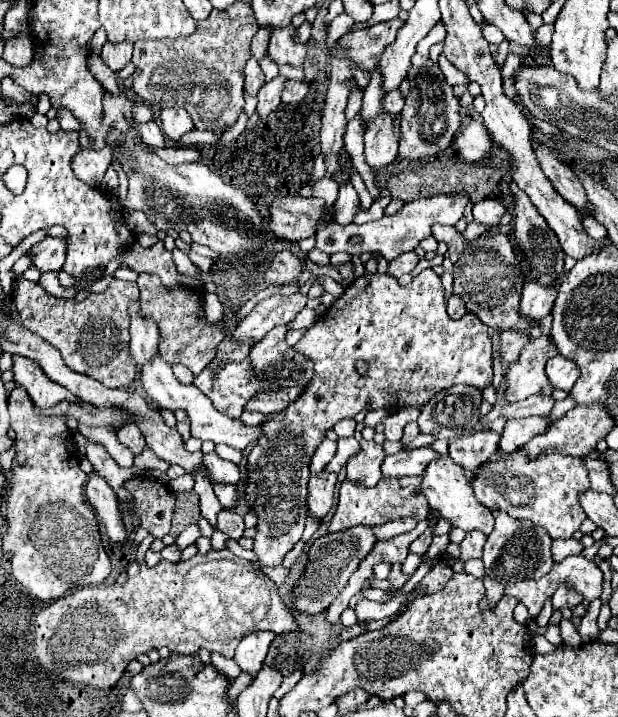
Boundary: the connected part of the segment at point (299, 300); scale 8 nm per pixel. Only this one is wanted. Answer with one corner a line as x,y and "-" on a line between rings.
294,293
290,297
274,295
262,303
256,305
256,309
238,323
236,331
232,333
234,343
254,343
260,341
272,327
286,325
294,319
298,311
302,311
306,305
306,295

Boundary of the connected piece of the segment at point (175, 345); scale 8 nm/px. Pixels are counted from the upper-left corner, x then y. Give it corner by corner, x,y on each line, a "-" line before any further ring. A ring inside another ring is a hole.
138,273
138,287
140,287
140,315
152,319
160,331
160,357
174,365
182,363
194,375
198,375
214,357
216,345
224,339
220,331
220,323
206,325
204,323
204,299
202,293
188,293
188,289
176,289
176,293
168,293
160,279
152,273

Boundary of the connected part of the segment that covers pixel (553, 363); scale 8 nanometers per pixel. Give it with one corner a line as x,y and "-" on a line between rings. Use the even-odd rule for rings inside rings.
554,355
546,363
546,375
548,375
552,387
562,389
562,391
568,393
572,389
572,385
576,383
580,371
576,369
576,365
572,361
568,361
560,355

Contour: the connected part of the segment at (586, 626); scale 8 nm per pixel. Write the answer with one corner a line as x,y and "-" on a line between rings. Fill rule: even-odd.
597,598
589,604
586,615
581,620
577,630
582,638
583,643
588,643
599,639
599,627
597,618
600,612
601,599

